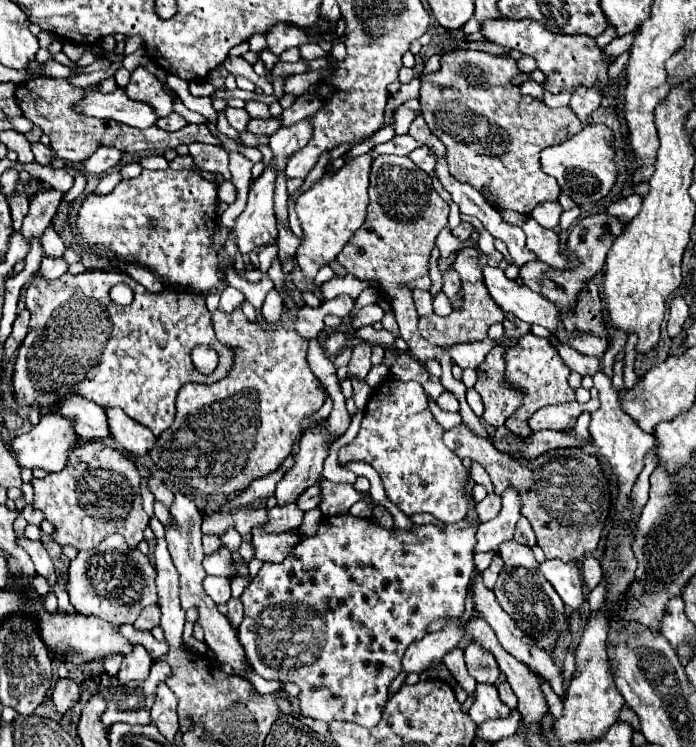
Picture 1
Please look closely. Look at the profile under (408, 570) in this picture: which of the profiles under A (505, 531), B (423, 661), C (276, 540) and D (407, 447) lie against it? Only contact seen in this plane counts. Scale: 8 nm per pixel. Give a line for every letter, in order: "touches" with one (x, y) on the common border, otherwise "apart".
A: touches (475, 537)
B: touches (406, 649)
C: touches (287, 556)
D: touches (453, 522)

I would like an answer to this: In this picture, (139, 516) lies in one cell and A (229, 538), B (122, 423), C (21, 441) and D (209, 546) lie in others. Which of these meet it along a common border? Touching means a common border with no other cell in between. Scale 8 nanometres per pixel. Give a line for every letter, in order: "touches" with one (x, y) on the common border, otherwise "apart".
A: apart
B: touches (124, 453)
C: touches (66, 463)
D: apart

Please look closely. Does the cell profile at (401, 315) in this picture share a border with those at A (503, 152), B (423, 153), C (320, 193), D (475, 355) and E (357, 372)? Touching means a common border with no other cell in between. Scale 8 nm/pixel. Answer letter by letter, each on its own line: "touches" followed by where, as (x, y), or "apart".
A: apart
B: touches (418, 166)
C: touches (366, 210)
D: touches (447, 353)
E: apart

